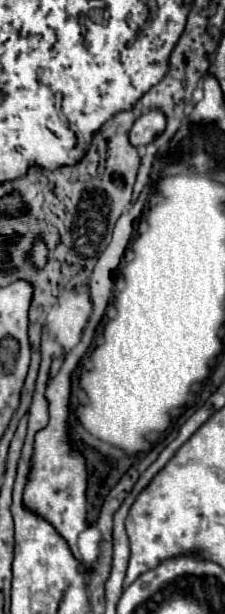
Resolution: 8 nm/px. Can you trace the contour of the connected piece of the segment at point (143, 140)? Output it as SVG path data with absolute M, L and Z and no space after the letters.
M151 109L147 113L143 113L131 127L129 139L135 147L145 147L149 145L155 137L159 137L163 133L167 125L167 117L163 111L159 109Z

